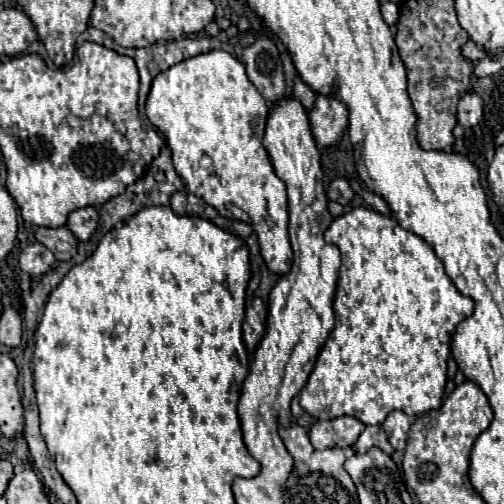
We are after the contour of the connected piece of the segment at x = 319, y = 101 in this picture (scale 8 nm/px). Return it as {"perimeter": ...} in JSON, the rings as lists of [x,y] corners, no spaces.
{"perimeter":[[[316,94],[314,108],[308,114],[314,138],[320,146],[334,146],[348,128],[348,108],[332,94]]]}

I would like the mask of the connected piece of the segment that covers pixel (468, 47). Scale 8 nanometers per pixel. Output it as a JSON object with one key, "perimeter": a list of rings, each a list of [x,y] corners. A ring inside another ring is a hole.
{"perimeter":[[[466,42],[466,44],[462,46],[462,56],[464,56],[464,58],[468,58],[468,60],[472,60],[472,62],[478,62],[478,60],[482,60],[482,58],[484,58],[482,50],[480,50],[474,42]]]}

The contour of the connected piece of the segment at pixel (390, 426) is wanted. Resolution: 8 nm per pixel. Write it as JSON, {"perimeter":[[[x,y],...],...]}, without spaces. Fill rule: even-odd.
{"perimeter":[[[400,410],[390,412],[388,418],[384,420],[382,428],[388,434],[388,440],[394,446],[394,450],[400,450],[402,452],[406,448],[406,438],[408,438],[408,430],[410,430],[412,422],[414,422],[414,418],[412,416],[406,416]]]}

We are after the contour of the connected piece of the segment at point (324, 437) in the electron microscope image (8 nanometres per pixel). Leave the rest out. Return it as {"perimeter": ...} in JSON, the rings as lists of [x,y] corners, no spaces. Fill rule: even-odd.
{"perimeter":[[[354,416],[318,420],[310,428],[310,442],[316,450],[348,448],[358,440],[362,430],[364,430],[364,424],[360,420],[356,420]]]}

